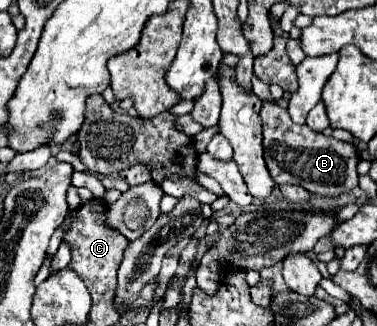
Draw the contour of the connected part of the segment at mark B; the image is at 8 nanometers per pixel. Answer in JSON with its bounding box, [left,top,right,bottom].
[260,101,360,197]

